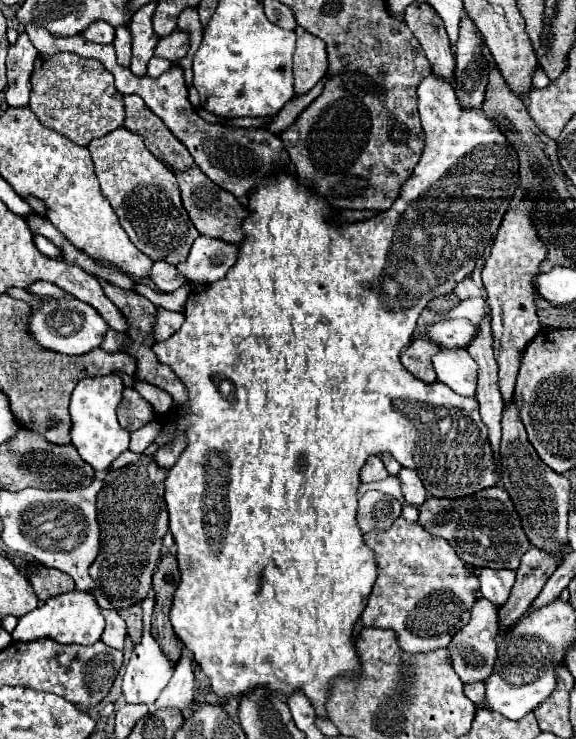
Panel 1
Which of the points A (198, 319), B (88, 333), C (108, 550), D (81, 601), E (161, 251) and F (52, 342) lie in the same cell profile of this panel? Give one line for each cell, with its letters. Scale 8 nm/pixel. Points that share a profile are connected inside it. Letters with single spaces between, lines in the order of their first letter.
A
B F
C
D
E

